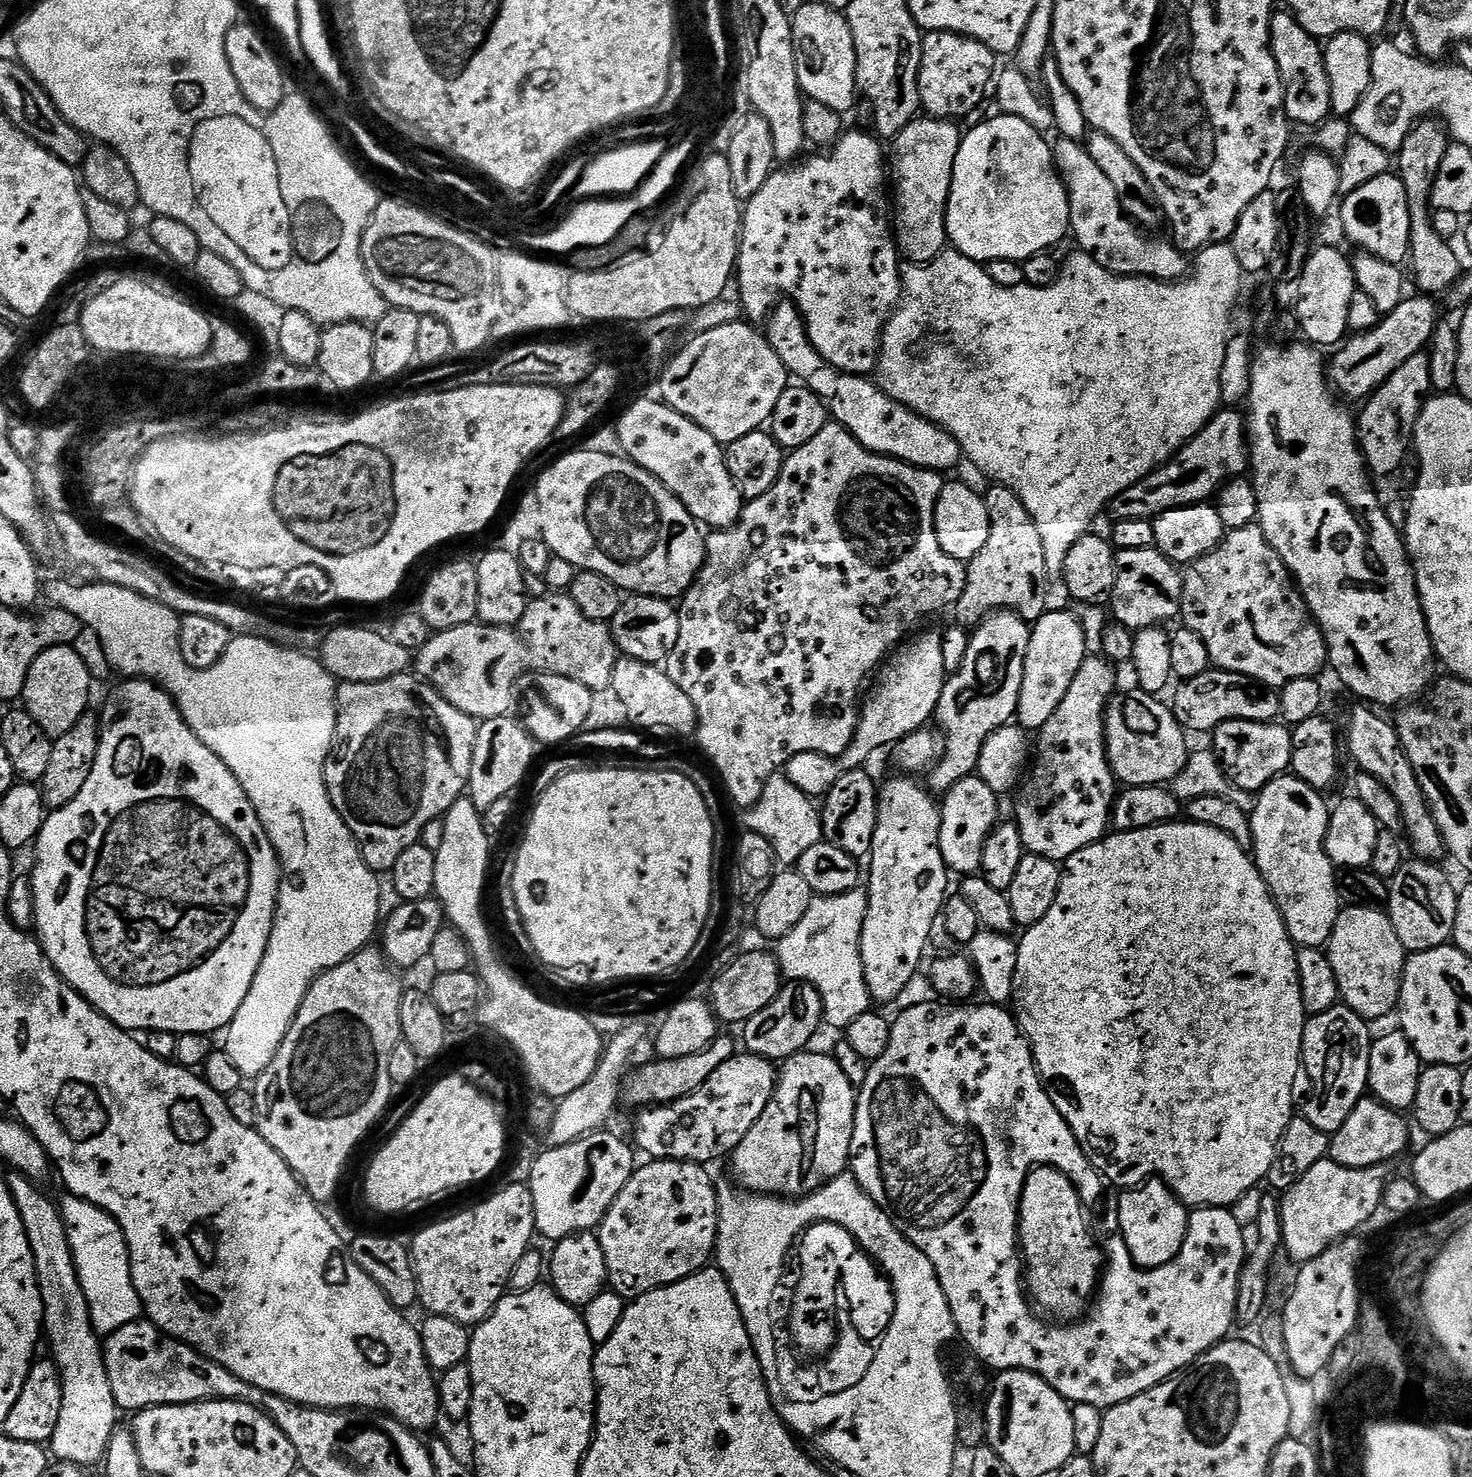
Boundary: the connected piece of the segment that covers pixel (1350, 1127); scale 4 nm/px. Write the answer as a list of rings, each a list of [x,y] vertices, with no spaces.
[[[1365,1098],[1350,1110],[1350,1118],[1337,1132],[1331,1133],[1328,1156],[1347,1168],[1379,1168],[1387,1160],[1400,1156],[1408,1148],[1408,1124],[1394,1108],[1387,1108],[1381,1100]]]

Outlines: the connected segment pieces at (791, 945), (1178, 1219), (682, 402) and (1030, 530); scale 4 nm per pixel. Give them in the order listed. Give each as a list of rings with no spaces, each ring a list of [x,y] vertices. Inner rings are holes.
[[[857,890],[837,896],[813,895],[810,910],[778,941],[774,955],[780,962],[781,973],[789,981],[801,980],[818,990],[824,1007],[824,1024],[827,1027],[847,1030],[854,1018],[862,1018],[873,1007],[872,995],[866,986],[862,966],[860,939],[868,909],[867,891]]]
[[[1153,1178],[1145,1181],[1143,1185],[1123,1191],[1120,1196],[1118,1200],[1118,1226],[1120,1232],[1118,1234],[1126,1242],[1127,1248],[1132,1251],[1133,1255],[1140,1257],[1146,1254],[1150,1257],[1148,1262],[1151,1267],[1161,1268],[1185,1251],[1188,1241],[1188,1217],[1190,1212],[1187,1205],[1177,1199],[1171,1188],[1163,1180]]]
[[[741,322],[718,326],[718,330],[706,330],[706,334],[692,336],[689,344],[667,361],[658,376],[659,399],[668,407],[678,410],[678,414],[702,426],[702,430],[706,430],[722,446],[738,442],[738,438],[746,438],[746,434],[751,432],[761,431],[771,421],[778,398],[782,398],[784,391],[790,387],[786,366],[782,366],[778,354],[774,354],[767,335],[756,328],[759,327]]]
[[[1006,485],[992,486],[992,489],[986,492],[984,501],[990,514],[990,538],[986,538],[986,546],[982,546],[982,550],[978,550],[978,554],[974,554],[974,558],[967,561],[966,590],[962,590],[962,598],[958,598],[954,606],[955,623],[960,626],[976,626],[997,610],[1014,612],[1029,622],[1041,620],[1050,608],[1050,585],[1046,570],[1046,554],[1042,550],[1042,534],[1038,534],[1038,526],[1030,518],[1026,506],[1022,506],[1022,498],[1018,498],[1018,494]]]

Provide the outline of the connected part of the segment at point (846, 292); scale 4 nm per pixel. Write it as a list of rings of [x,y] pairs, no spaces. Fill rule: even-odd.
[[[845,131],[825,156],[812,156],[809,160],[797,159],[787,166],[777,167],[762,182],[762,190],[754,194],[754,198],[746,201],[742,208],[742,233],[740,236],[740,253],[736,256],[736,276],[740,283],[740,305],[745,317],[752,322],[765,321],[771,310],[776,307],[780,299],[792,300],[800,307],[800,313],[804,315],[804,324],[807,326],[808,337],[812,344],[822,354],[826,362],[830,362],[840,372],[849,372],[851,376],[868,376],[875,373],[876,362],[880,355],[880,334],[884,330],[884,323],[900,303],[900,297],[904,291],[900,281],[902,271],[902,257],[899,248],[896,247],[894,235],[894,212],[890,207],[890,192],[884,189],[884,164],[886,168],[886,152],[880,149],[881,141],[875,135],[867,136],[864,132]]]

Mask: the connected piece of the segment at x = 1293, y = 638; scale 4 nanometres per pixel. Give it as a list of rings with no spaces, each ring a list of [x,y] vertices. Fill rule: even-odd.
[[[1259,523],[1225,531],[1220,544],[1210,550],[1210,554],[1187,565],[1182,575],[1184,597],[1180,603],[1180,616],[1183,627],[1194,630],[1194,634],[1198,634],[1202,642],[1206,642],[1206,650],[1217,669],[1237,672],[1279,690],[1291,680],[1315,677],[1316,671],[1322,666],[1325,667],[1328,645],[1324,643],[1322,630],[1312,617],[1312,611],[1308,608],[1304,594],[1292,573],[1288,571],[1274,546],[1270,546]]]

